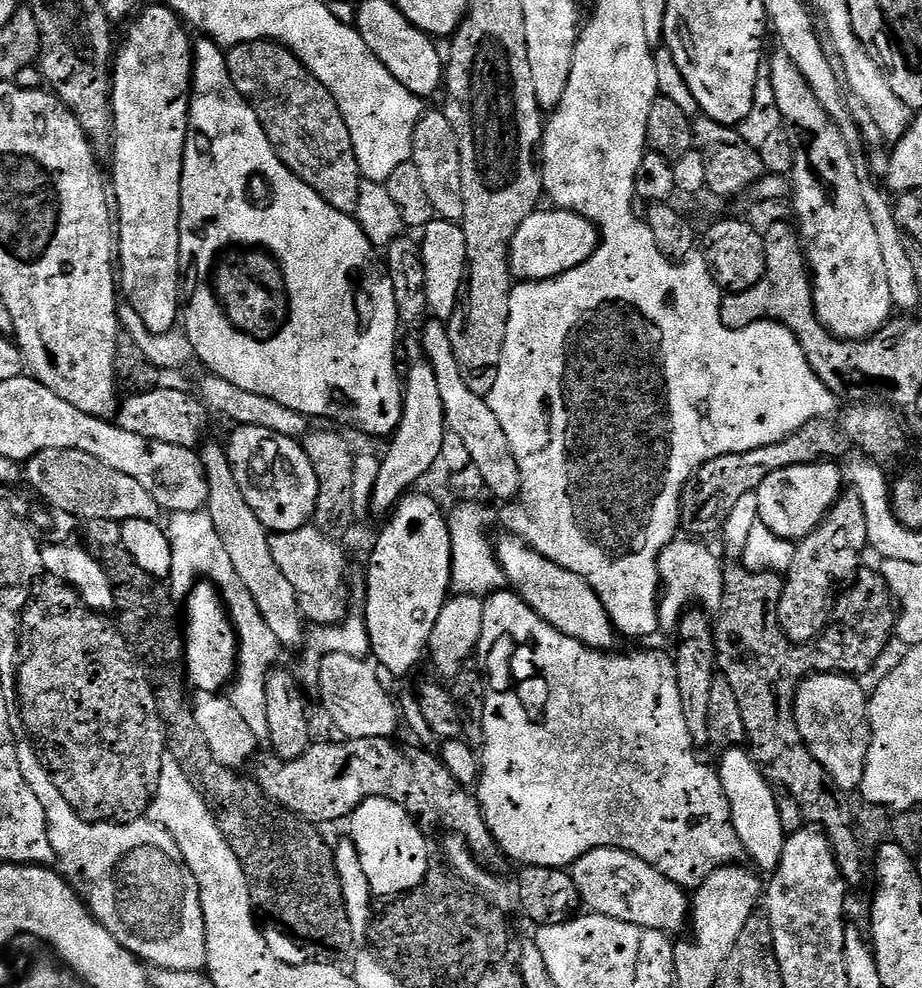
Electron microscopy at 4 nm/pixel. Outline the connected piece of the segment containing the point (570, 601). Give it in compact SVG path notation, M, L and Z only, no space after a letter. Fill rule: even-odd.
M505 532L495 541L497 560L504 572L507 583L527 604L548 624L560 633L579 640L588 648L611 651L618 632L598 598L597 592L584 580L583 576L568 571L534 551L524 540L510 532Z

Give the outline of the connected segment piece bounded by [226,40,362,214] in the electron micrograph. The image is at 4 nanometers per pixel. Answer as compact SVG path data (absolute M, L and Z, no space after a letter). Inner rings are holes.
M272 40L239 44L227 49L226 55L234 86L258 114L280 161L334 210L352 214L362 177L350 130L334 95L290 49Z

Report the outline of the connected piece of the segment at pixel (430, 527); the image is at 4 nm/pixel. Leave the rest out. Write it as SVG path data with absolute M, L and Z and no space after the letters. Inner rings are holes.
M416 495L405 496L396 505L390 516L392 521L381 530L372 548L372 561L368 564L368 597L362 609L371 655L376 655L375 663L392 676L406 675L420 659L425 659L428 639L434 634L438 614L442 614L452 588L452 535L448 529L448 516L434 497Z

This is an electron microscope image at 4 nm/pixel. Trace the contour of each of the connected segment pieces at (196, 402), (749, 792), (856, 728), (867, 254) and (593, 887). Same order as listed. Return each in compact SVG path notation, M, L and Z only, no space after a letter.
M164 387L137 391L125 404L123 401L118 408L120 428L130 430L130 434L142 434L142 438L154 438L154 442L170 442L170 446L196 448L205 439L203 436L208 428L209 409L193 393L192 397L180 388Z
M727 749L721 756L723 758L720 764L718 763L720 781L730 802L735 832L744 846L745 855L766 872L775 871L781 862L788 837L782 830L782 822L779 819L775 789L745 749Z
M813 672L805 675L794 693L792 712L796 715L796 725L800 742L810 750L810 754L830 774L830 778L845 794L852 794L864 781L866 758L872 741L872 727L868 717L869 693L864 692L861 681L855 676L838 672Z
M784 51L776 54L772 69L767 69L766 75L774 86L781 121L794 136L796 131L798 147L790 173L790 201L796 211L795 223L808 260L808 271L812 273L816 313L822 326L829 328L833 336L841 340L865 340L894 316L877 231L870 222L853 159L839 126L826 114L794 62Z
M617 848L590 850L570 865L572 881L580 894L583 907L589 913L606 918L618 918L634 926L646 926L675 934L685 931L690 920L690 896L666 874L642 862L634 854Z

